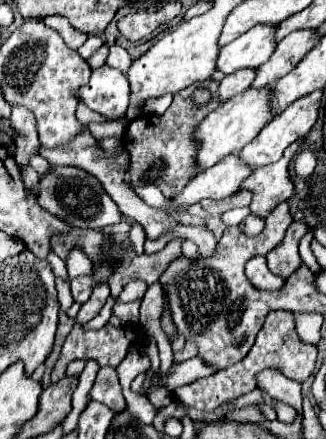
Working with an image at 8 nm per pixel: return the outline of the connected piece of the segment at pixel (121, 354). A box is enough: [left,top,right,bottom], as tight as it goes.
[51,324,139,382]

